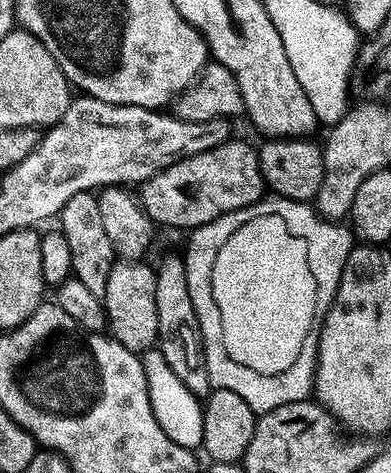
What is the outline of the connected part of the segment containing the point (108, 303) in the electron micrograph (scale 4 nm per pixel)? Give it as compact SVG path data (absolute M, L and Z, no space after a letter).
M116 260L115 266L109 271L109 283L105 283L105 295L103 305L107 308L107 329L110 336L115 338L121 347L142 355L147 349L156 348L159 339L159 328L157 327L157 295L155 294L156 270L143 265L142 260L124 261Z

